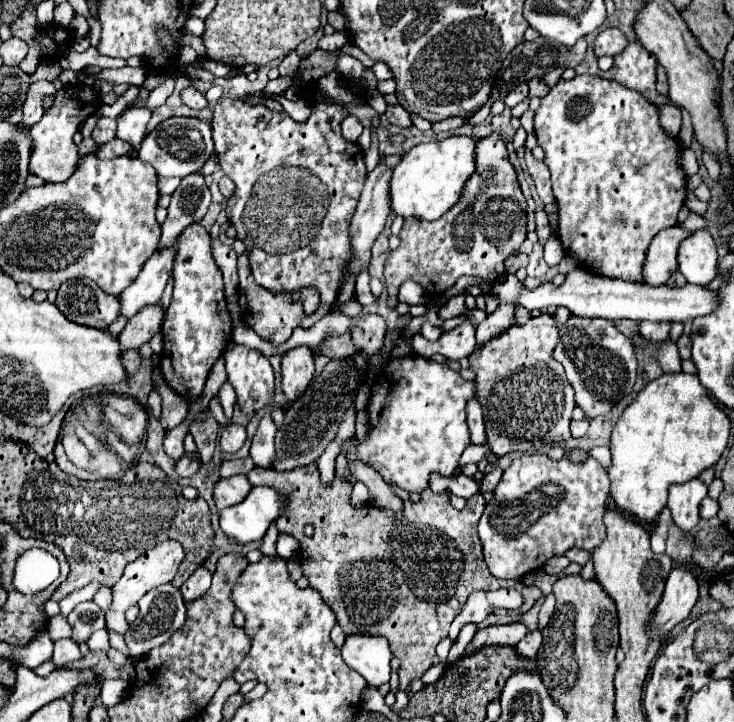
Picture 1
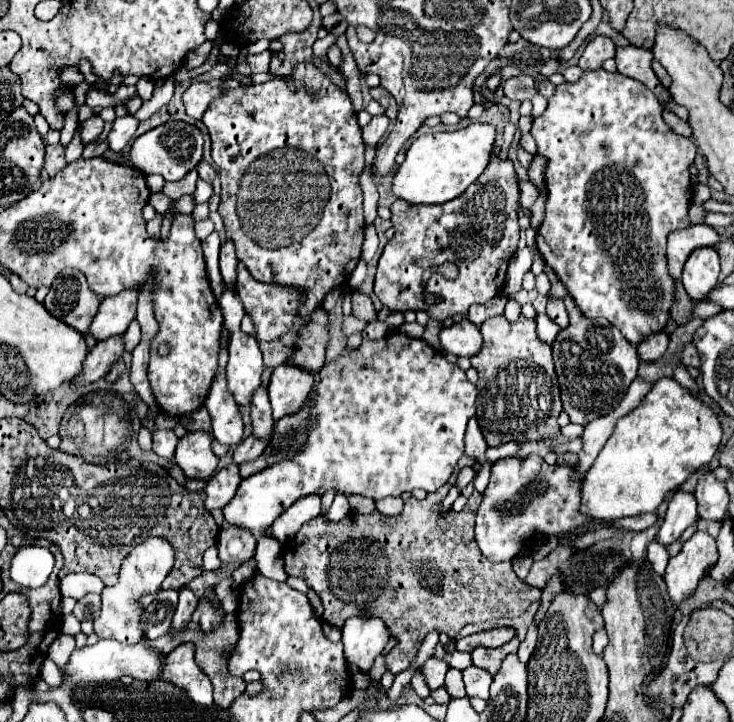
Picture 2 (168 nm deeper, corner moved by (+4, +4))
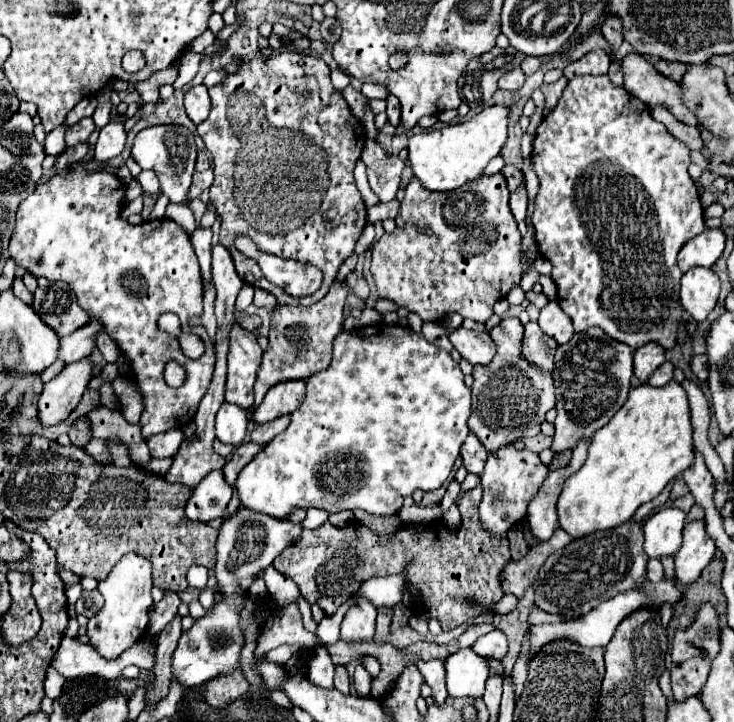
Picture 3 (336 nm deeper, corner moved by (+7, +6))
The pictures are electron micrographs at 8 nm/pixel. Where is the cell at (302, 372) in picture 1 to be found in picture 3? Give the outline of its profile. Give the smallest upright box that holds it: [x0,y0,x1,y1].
[253,380,305,422]

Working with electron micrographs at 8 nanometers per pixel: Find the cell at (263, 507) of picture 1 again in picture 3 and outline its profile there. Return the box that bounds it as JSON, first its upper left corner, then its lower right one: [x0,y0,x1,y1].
[235,324,471,518]

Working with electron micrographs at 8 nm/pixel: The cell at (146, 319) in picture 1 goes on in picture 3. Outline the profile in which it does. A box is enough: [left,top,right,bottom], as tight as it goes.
[39,358,93,424]

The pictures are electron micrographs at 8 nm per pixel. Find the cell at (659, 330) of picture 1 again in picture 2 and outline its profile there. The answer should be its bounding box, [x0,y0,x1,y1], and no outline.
[638,332,668,362]

